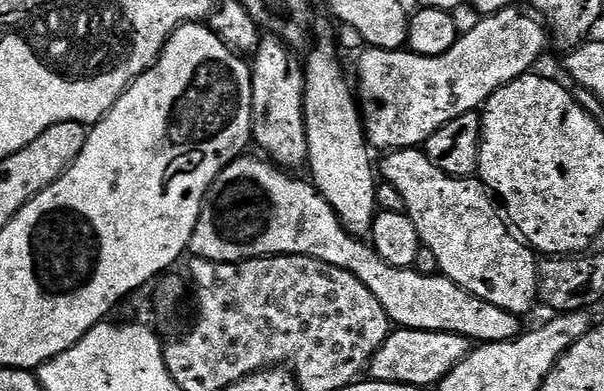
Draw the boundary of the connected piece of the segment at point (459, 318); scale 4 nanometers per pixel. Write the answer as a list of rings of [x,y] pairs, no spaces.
[[[239,157],[231,161],[228,166],[218,174],[216,181],[212,181],[210,191],[206,194],[206,200],[202,206],[200,221],[196,221],[196,229],[192,233],[192,241],[188,248],[189,254],[193,256],[193,258],[207,259],[208,261],[216,261],[217,263],[239,263],[245,259],[263,259],[269,255],[303,255],[304,257],[312,257],[316,261],[324,261],[328,265],[336,265],[336,269],[344,269],[348,273],[352,273],[352,277],[356,277],[356,281],[363,283],[368,289],[368,293],[372,293],[372,297],[376,297],[376,301],[380,301],[380,305],[384,309],[386,316],[389,317],[391,324],[397,325],[399,328],[407,331],[443,331],[444,333],[452,333],[453,335],[462,335],[478,345],[512,341],[523,334],[523,320],[519,318],[519,316],[508,313],[504,309],[500,309],[496,305],[492,305],[488,301],[484,301],[480,297],[468,293],[460,285],[456,285],[452,280],[446,278],[445,275],[441,273],[422,275],[415,269],[403,269],[396,265],[388,265],[388,261],[384,261],[384,257],[380,257],[380,253],[376,253],[373,246],[371,246],[365,238],[354,235],[343,225],[338,214],[332,209],[332,205],[328,205],[328,201],[324,201],[324,197],[314,188],[313,182],[307,181],[305,178],[303,178],[304,180],[293,179],[293,177],[290,176],[293,174],[279,169],[273,162],[267,161],[265,158],[262,158],[263,160],[246,158],[247,157]]]

